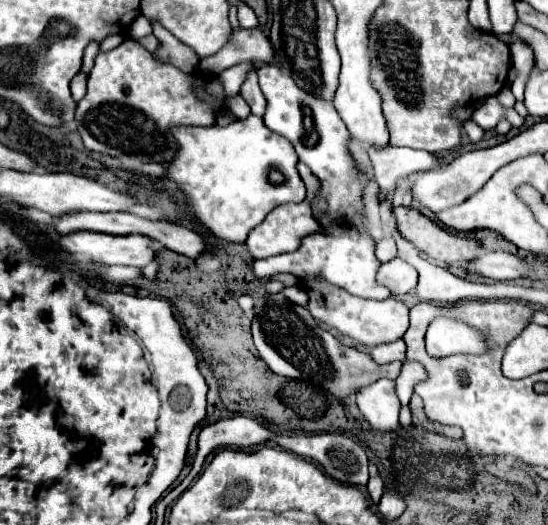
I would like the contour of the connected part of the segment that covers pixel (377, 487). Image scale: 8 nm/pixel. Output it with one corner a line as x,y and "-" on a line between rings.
371,462
371,466
369,466
367,492
369,492
369,498
371,498
373,506
377,506
379,500
381,500
381,494
383,494
383,480
381,480
381,476
379,476
379,472
377,472
377,466
375,466
373,462

